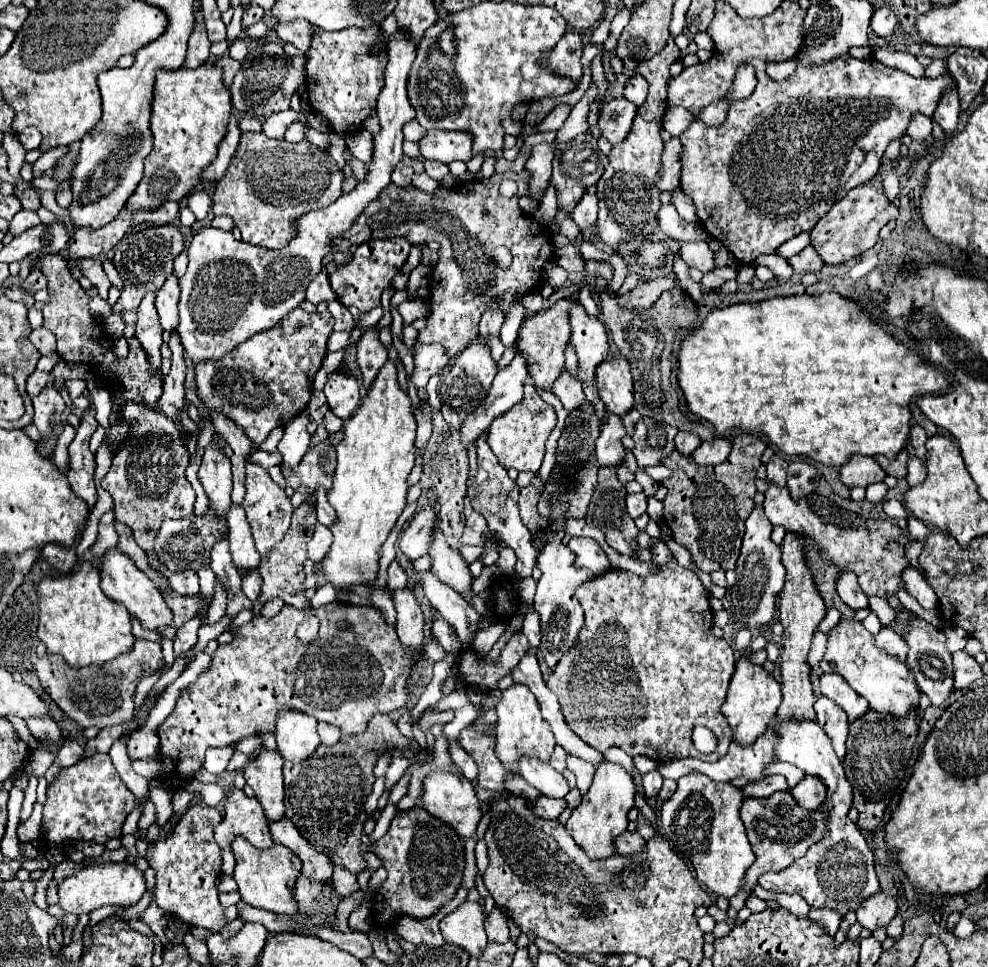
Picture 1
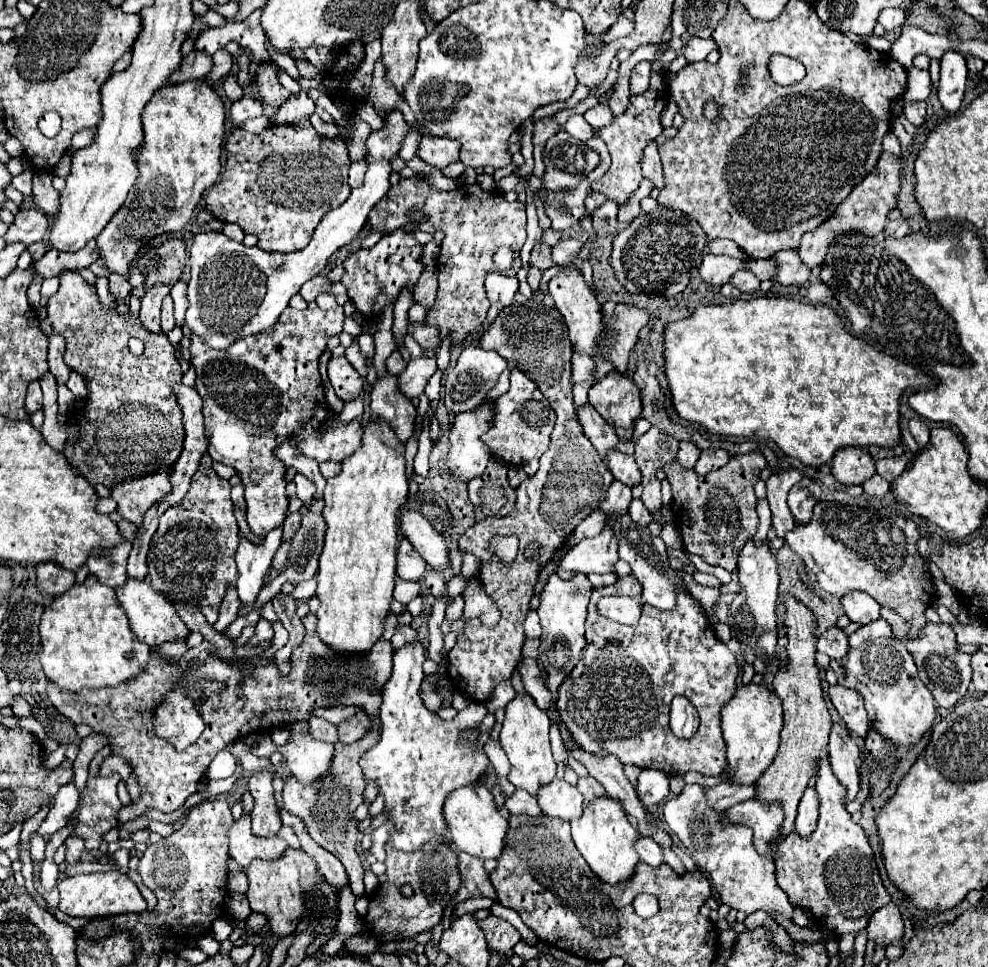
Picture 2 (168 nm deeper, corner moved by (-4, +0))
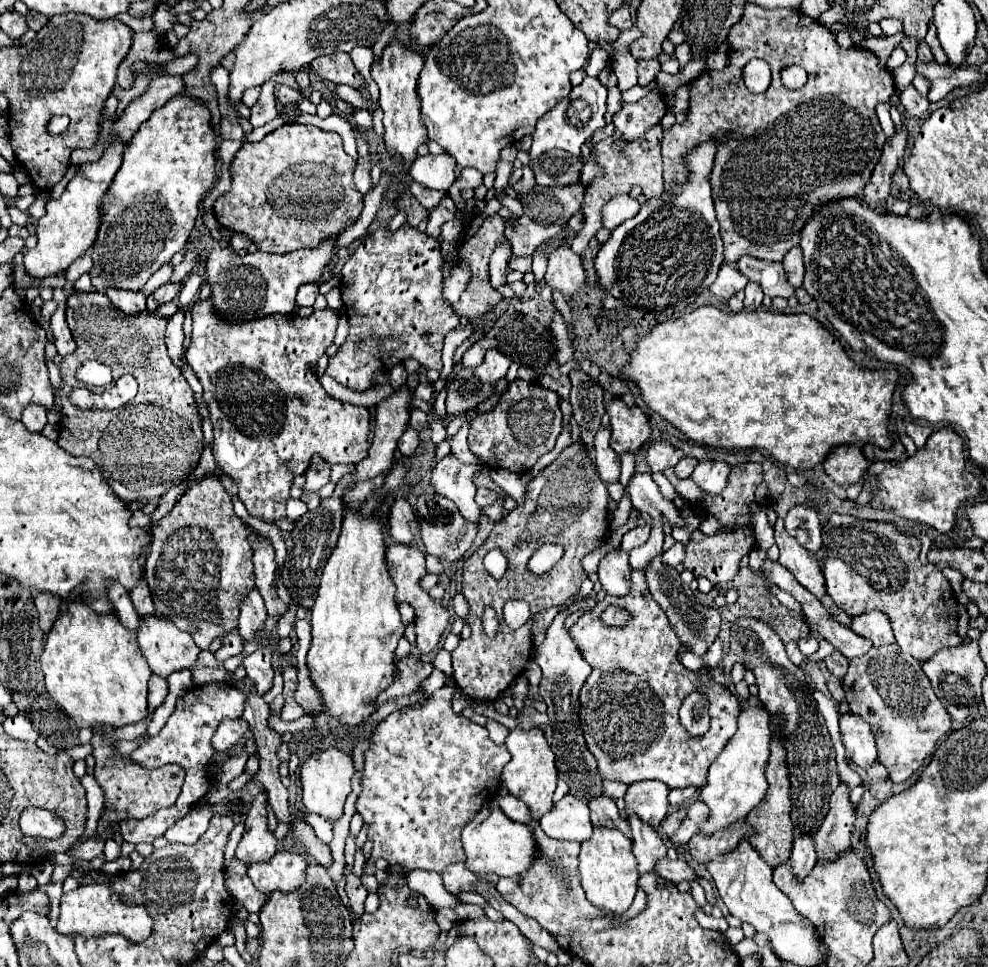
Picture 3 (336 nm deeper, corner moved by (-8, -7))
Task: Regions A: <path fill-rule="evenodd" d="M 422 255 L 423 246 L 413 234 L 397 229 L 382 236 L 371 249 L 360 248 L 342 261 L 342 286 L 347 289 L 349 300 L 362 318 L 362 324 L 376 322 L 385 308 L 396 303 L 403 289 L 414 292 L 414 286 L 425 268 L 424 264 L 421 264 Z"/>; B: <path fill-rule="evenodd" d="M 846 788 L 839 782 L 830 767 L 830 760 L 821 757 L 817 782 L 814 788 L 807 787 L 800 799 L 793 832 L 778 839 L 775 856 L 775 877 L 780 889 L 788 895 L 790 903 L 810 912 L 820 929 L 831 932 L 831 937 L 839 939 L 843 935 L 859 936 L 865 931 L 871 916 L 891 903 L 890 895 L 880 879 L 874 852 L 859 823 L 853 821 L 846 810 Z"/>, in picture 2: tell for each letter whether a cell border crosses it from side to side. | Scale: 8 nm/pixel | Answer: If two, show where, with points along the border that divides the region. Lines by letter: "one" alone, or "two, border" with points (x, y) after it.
A: one
B: two, border (814, 788), (818, 799), (816, 827), (807, 839), (799, 838), (794, 831)

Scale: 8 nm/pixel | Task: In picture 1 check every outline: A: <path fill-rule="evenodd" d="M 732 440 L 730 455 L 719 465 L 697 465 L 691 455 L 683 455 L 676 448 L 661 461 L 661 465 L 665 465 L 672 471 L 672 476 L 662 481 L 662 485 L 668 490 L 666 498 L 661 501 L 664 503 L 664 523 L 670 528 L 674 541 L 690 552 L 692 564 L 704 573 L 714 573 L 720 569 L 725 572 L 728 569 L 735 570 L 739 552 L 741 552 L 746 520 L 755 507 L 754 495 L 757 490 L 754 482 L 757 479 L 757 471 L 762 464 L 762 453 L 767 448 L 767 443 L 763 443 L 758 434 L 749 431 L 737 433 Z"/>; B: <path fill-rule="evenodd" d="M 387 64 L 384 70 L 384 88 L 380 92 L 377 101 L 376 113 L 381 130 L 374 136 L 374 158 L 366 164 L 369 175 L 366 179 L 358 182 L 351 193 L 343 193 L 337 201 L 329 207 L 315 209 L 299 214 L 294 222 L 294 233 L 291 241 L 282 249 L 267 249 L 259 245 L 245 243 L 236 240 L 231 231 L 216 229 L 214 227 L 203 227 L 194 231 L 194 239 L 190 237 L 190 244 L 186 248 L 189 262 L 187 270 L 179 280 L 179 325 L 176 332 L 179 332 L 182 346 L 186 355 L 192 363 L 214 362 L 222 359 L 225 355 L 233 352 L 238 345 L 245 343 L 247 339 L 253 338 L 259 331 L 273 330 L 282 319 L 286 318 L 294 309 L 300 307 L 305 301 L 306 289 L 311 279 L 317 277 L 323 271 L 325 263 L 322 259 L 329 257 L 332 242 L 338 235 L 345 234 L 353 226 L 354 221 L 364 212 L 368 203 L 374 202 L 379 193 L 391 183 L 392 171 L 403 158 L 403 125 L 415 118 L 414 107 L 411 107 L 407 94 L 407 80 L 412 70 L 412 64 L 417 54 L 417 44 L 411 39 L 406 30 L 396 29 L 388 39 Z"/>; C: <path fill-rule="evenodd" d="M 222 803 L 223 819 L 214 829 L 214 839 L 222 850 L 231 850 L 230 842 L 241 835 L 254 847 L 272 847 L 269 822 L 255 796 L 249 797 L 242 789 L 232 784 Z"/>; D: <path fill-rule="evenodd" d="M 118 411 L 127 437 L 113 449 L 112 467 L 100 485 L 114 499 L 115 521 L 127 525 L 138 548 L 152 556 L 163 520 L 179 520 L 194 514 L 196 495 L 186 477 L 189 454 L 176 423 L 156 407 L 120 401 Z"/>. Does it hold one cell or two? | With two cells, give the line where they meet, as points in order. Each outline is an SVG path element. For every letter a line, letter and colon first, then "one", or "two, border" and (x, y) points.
A: one
B: one
C: one
D: one

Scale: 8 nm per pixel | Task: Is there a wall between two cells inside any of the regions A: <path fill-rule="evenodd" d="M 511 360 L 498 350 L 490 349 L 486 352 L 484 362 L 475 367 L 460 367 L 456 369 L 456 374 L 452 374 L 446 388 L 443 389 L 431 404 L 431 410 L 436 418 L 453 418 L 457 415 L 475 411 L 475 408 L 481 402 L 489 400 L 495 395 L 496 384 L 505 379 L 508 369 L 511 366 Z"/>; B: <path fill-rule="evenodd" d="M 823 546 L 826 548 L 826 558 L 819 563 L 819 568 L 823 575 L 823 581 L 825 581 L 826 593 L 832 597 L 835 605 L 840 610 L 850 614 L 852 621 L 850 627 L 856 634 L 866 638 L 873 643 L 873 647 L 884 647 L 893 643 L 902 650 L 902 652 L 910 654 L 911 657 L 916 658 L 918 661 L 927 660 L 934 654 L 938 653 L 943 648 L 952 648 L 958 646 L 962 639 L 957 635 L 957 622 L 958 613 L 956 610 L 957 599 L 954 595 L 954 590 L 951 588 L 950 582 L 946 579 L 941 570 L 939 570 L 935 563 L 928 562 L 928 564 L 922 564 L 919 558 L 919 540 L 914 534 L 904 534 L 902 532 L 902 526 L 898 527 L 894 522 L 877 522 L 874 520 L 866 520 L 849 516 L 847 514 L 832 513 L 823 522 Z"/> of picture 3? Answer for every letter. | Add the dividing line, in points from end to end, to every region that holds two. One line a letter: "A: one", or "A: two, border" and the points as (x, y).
A: two, border (446, 388), (447, 394), (444, 403), (448, 416)
B: two, border (852, 616), (867, 609), (879, 609), (890, 622), (895, 642)

